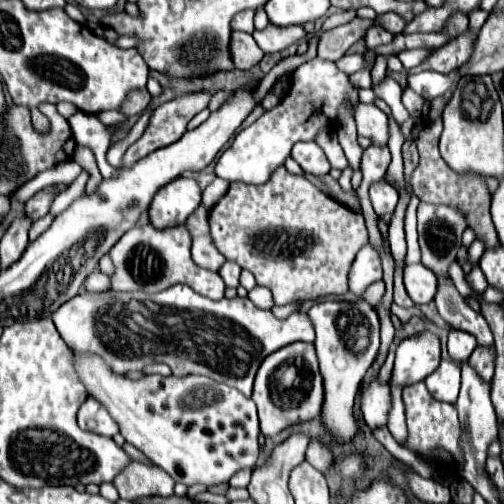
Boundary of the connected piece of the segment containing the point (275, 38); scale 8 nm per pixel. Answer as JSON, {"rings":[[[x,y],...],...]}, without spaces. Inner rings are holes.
{"rings":[[[269,24],[267,29],[255,30],[252,34],[265,54],[280,52],[305,35],[307,33],[303,27],[280,27],[273,24]]]}

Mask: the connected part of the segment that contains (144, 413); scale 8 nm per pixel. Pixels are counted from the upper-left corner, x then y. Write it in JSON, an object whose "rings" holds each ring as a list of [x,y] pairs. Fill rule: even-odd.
{"rings":[[[75,353],[75,367],[89,395],[99,399],[113,415],[113,419],[117,419],[125,441],[135,445],[153,465],[167,471],[177,483],[217,485],[229,481],[231,475],[237,473],[239,469],[255,467],[259,455],[257,407],[253,399],[241,395],[237,389],[227,387],[225,383],[217,383],[209,377],[197,377],[197,375],[185,375],[185,377],[147,375],[139,381],[131,381],[129,377],[121,377],[109,371],[109,367],[97,355]]]}

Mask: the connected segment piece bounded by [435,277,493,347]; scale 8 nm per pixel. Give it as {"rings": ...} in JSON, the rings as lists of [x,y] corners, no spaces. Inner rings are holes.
{"rings":[[[439,277],[439,289],[435,295],[435,303],[439,309],[439,315],[453,327],[467,331],[477,337],[477,343],[483,347],[493,345],[493,333],[485,317],[477,311],[473,311],[465,299],[455,289],[453,281],[449,277]]]}

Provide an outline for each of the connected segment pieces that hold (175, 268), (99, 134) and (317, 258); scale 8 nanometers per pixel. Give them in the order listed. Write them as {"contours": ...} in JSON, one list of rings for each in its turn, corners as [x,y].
{"contours":[[[[151,223],[133,227],[127,231],[111,249],[111,261],[115,265],[115,275],[111,277],[113,291],[145,291],[157,293],[171,285],[185,283],[199,295],[205,295],[213,301],[225,297],[225,283],[219,273],[211,273],[191,259],[191,235],[185,225],[155,229]]],[[[77,111],[75,115],[69,117],[69,125],[73,131],[73,137],[79,145],[91,147],[91,151],[97,157],[97,165],[103,177],[113,177],[115,169],[107,163],[107,149],[109,149],[109,133],[107,127],[97,121],[97,115],[89,115],[83,111]]],[[[279,167],[263,185],[231,183],[227,195],[209,213],[209,227],[217,251],[225,255],[227,261],[235,261],[241,269],[251,271],[259,285],[269,287],[275,305],[289,305],[325,295],[345,295],[349,291],[349,267],[357,251],[367,243],[363,215],[331,199],[303,175],[291,175],[285,167]]]]}

